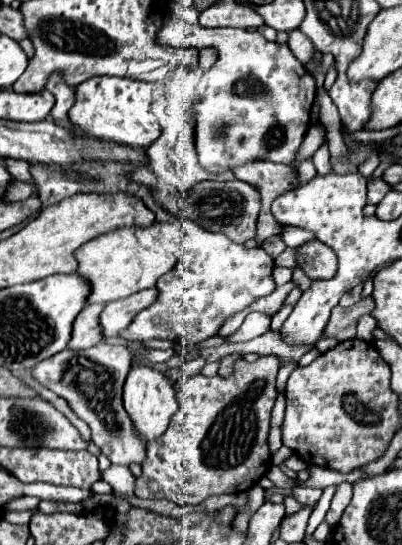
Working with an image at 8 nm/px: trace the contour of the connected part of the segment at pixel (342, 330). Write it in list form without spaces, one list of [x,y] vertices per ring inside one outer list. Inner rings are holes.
[[[373,298],[359,300],[351,308],[335,306],[331,310],[331,318],[323,330],[323,338],[335,338],[339,342],[355,338],[355,322],[361,314],[369,314],[373,310]]]

